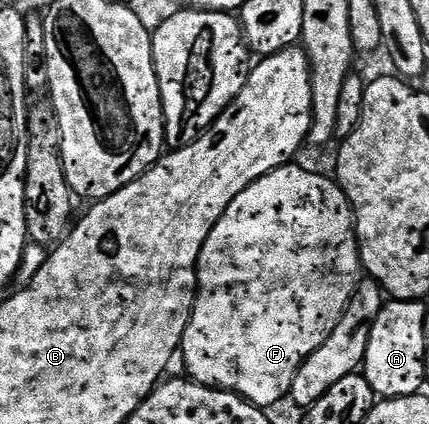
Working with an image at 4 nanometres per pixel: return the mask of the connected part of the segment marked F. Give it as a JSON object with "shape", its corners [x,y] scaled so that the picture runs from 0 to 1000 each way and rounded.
{"shape":[[[695,387],[653,392],[622,415],[594,425],[520,500],[510,528],[492,538],[492,557],[473,575],[473,594],[464,594],[459,616],[459,705],[445,736],[445,755],[427,783],[427,802],[417,828],[420,851],[431,851],[429,880],[448,899],[497,910],[503,920],[527,920],[541,929],[555,929],[559,939],[573,939],[585,953],[611,962],[629,962],[643,948],[667,946],[674,939],[674,917],[697,877],[702,861],[781,783],[781,764],[800,745],[809,717],[823,705],[823,693],[832,684],[832,672],[846,660],[841,632],[841,597],[832,583],[832,538],[823,528],[823,493],[809,472],[809,462],[795,450],[793,439],[774,417],[755,420],[748,410],[737,410],[730,401],[709,401]]]}

